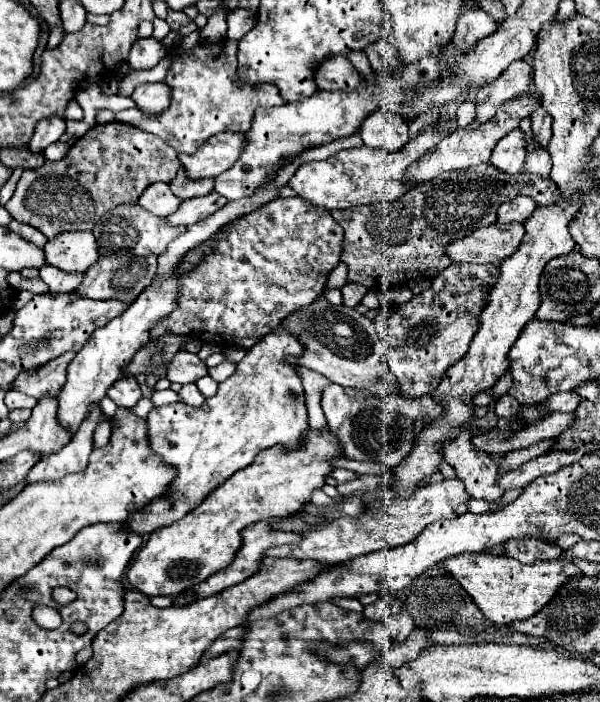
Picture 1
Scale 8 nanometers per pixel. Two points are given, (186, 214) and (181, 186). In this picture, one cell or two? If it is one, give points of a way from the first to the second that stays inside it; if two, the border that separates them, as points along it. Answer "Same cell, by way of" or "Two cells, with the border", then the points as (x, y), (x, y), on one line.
Two cells, with the border (183, 200), (207, 196), (209, 193), (211, 193), (211, 191), (214, 190)

